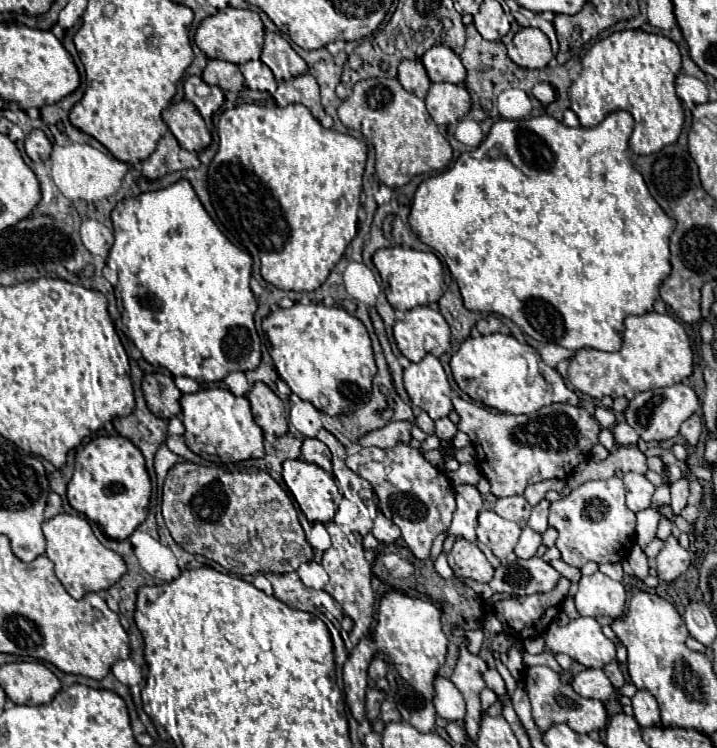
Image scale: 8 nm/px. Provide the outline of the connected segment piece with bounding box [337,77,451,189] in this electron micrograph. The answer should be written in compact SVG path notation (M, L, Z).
M375 77L353 85L353 93L337 109L341 123L361 131L375 145L375 173L389 189L403 187L411 177L445 169L451 161L451 145L439 133L425 109L425 101L407 93L395 77Z

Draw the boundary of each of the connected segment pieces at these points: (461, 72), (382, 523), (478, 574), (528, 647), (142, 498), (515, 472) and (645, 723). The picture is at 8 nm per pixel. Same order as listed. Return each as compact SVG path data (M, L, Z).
M435 45L431 47L423 57L421 57L427 75L433 83L437 81L447 81L447 83L463 83L465 81L465 67L449 47L445 45Z
M381 511L375 517L375 525L373 525L373 531L371 533L375 535L375 539L379 543L393 543L401 535L399 527L391 519L387 519Z
M457 539L451 553L447 555L451 569L459 577L469 577L475 581L491 581L493 579L493 567L483 555L483 551L465 539Z
M533 637L533 639L525 639L525 641L523 641L523 645L525 645L525 651L527 651L527 653L531 653L531 655L543 653L543 649L545 649L545 641L543 641L541 637Z
M107 435L91 439L85 447L77 449L75 455L75 473L67 487L69 505L83 513L87 519L95 521L111 539L127 539L147 517L149 513L149 497L151 497L151 481L145 467L145 457L141 451L121 435Z
M453 395L453 407L459 413L459 431L467 433L471 437L471 443L477 451L477 461L483 471L483 475L491 483L491 493L495 497L509 497L509 495L523 495L527 485L547 481L547 479L567 479L571 471L581 463L587 461L591 455L591 447L597 443L597 435L601 431L599 423L583 409L567 403L553 403L547 407L541 407L535 413L529 415L509 415L499 411L487 411L485 407L475 405L473 401Z
M637 691L637 695L633 697L633 715L643 729L661 725L659 705L649 691Z

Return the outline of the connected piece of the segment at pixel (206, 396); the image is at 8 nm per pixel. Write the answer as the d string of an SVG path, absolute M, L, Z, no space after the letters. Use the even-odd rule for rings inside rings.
M223 387L199 389L197 393L181 397L183 407L183 425L185 425L185 443L187 447L201 455L207 461L217 457L231 455L237 461L263 457L263 431L253 421L251 407L247 397L237 397Z

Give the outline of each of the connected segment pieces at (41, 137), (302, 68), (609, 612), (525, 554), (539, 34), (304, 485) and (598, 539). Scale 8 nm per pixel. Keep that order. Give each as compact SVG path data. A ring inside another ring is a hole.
M33 129L31 135L25 139L25 153L33 161L47 161L51 155L51 141L41 129Z
M271 31L265 33L261 61L273 71L277 81L285 81L307 73L307 63L295 53L289 41L283 39L279 33L271 33Z
M601 571L583 575L575 593L575 605L581 615L593 617L601 625L611 625L625 611L625 589Z
M523 527L523 533L515 547L515 555L521 559L529 559L537 553L539 545L541 545L541 535L537 531L533 531L531 527Z
M535 27L517 31L513 41L507 45L507 51L511 61L525 69L543 69L553 59L547 35Z
M293 459L283 463L283 479L309 521L327 523L333 519L333 491L337 491L337 485L331 475L313 463Z
M619 477L607 481L587 481L573 489L569 497L551 503L549 525L559 531L557 549L563 561L573 567L583 567L587 561L615 563L623 561L635 539L635 513L625 505L625 485Z

